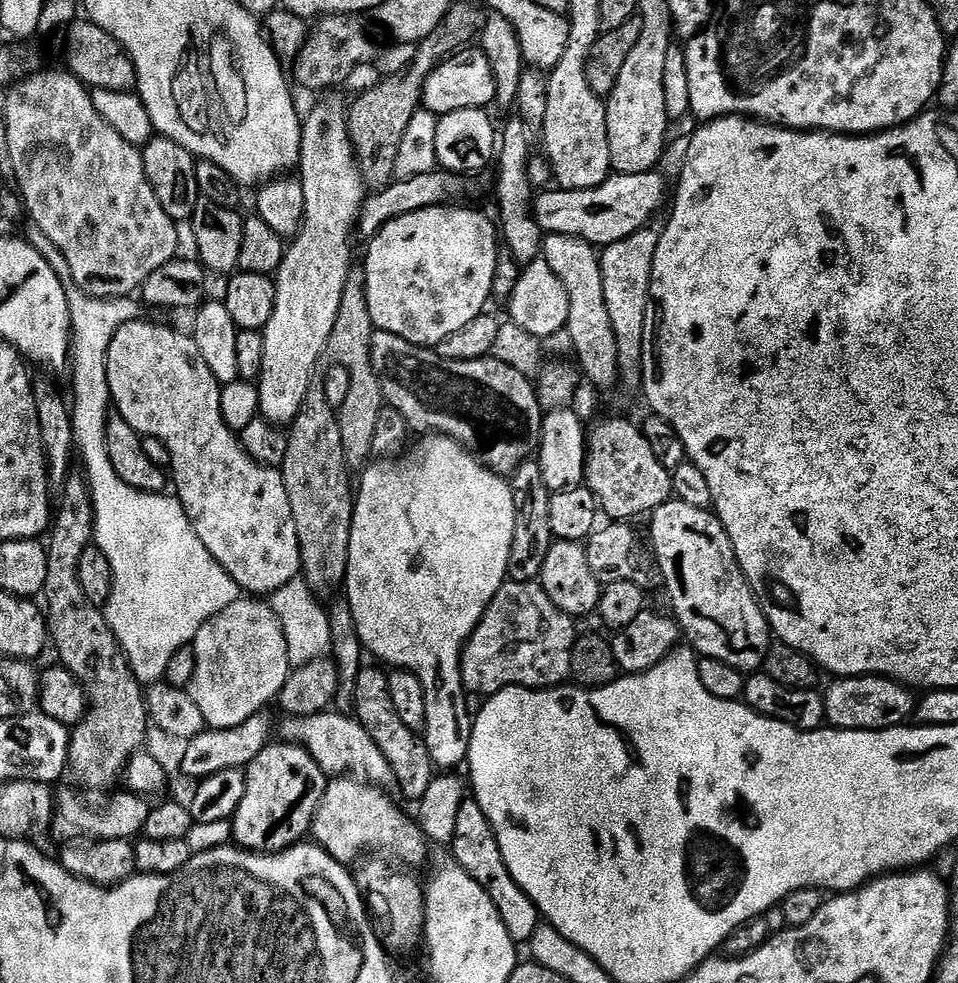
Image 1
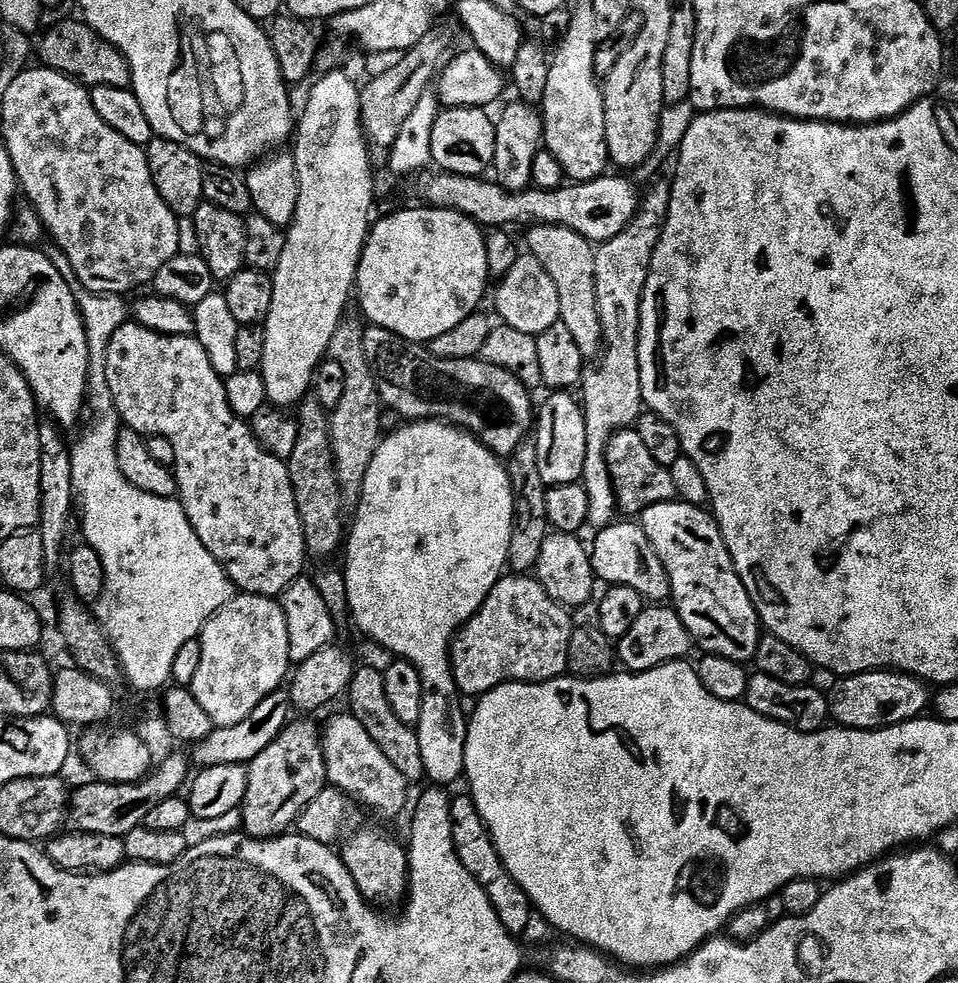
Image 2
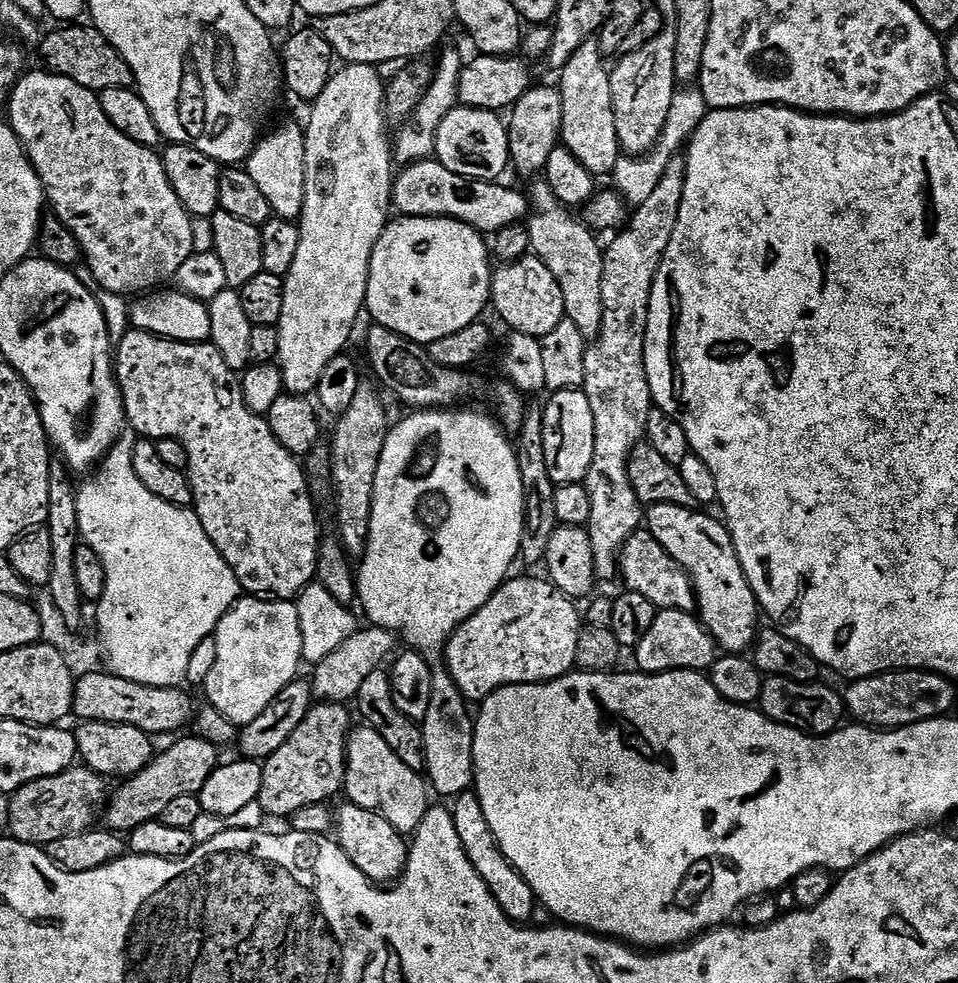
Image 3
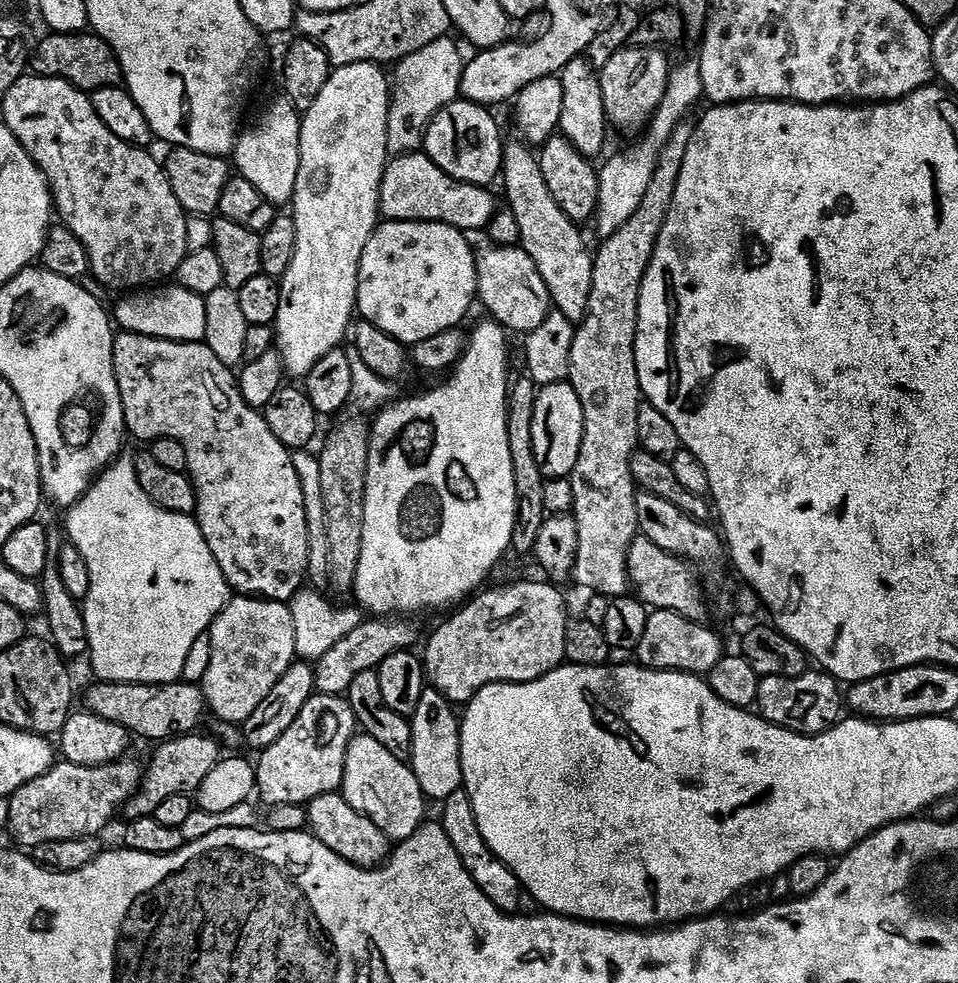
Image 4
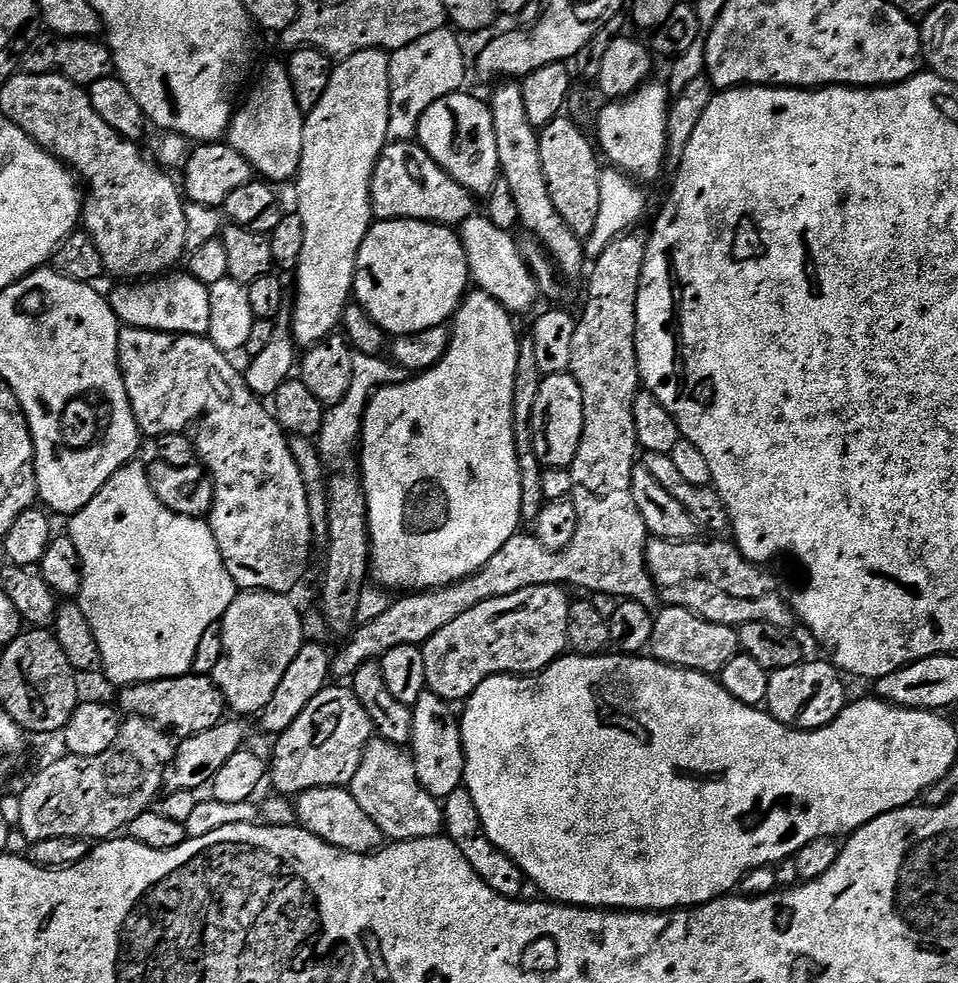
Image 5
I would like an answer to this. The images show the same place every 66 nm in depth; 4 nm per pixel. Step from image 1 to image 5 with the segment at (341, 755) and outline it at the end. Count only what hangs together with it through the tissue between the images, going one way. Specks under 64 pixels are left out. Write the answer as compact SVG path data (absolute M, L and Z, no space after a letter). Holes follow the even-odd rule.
M374 738L362 754L362 762L358 766L358 774L354 774L350 791L358 806L362 806L364 813L380 827L389 841L425 840L441 835L444 828L441 801L418 782L411 755L403 747L383 738Z

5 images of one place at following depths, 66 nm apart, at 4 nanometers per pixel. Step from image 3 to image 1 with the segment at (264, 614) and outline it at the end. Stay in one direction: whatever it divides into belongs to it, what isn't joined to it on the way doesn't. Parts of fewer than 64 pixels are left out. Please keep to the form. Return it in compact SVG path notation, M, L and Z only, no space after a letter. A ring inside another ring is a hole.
M241 598L235 600L226 610L211 616L198 630L196 639L192 641L194 650L194 674L187 686L190 698L202 714L208 728L237 728L242 726L256 712L265 711L268 703L275 701L280 693L290 665L287 658L286 638L282 634L282 626L274 614L271 603L264 604L260 598Z

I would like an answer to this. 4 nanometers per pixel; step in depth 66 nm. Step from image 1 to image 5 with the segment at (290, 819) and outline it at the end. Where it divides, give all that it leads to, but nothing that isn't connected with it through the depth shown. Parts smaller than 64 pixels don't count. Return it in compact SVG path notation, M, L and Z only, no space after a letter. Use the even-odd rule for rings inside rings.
M327 686L302 710L302 714L287 730L275 737L276 749L272 752L272 760L270 756L270 784L272 780L276 787L273 789L289 798L315 788L342 788L351 785L354 774L358 774L362 754L373 739L374 729L370 714L366 714L351 687Z

